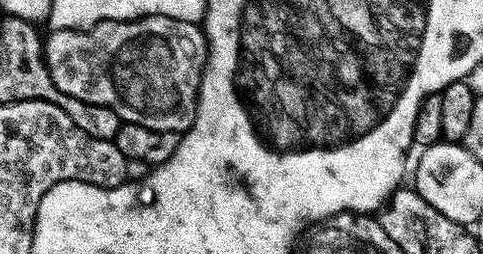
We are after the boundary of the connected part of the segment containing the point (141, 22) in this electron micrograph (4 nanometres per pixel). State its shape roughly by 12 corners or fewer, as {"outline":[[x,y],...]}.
{"outline":[[198,23],[50,29],[59,92],[122,122],[193,129]]}

